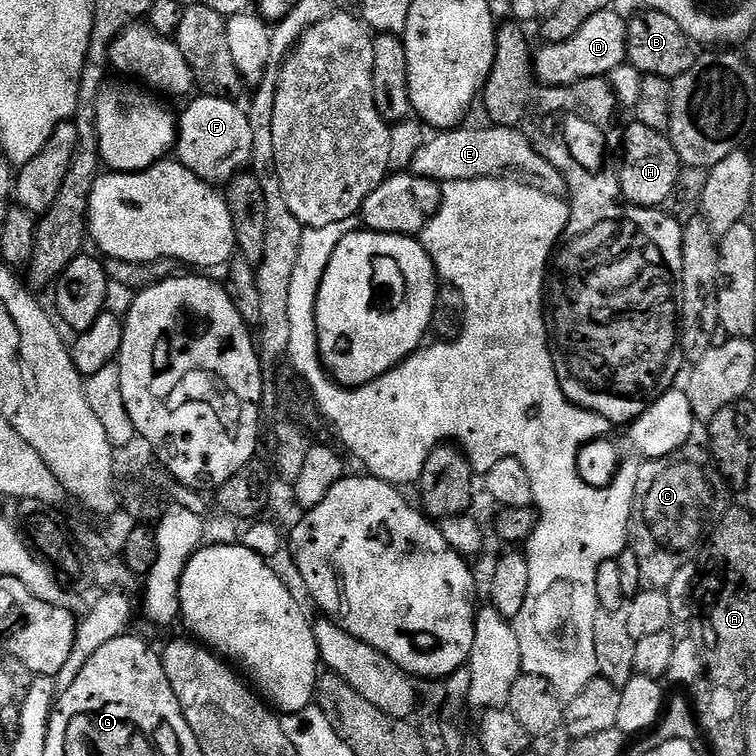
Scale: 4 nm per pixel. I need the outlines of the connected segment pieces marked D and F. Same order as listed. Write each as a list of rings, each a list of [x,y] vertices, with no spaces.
[[[607,8],[602,14],[594,14],[594,18],[574,34],[566,42],[544,44],[534,52],[534,71],[537,80],[554,88],[562,88],[565,84],[577,84],[580,80],[589,80],[595,76],[607,77],[614,66],[622,66],[628,58],[628,20],[621,13]]]
[[[197,95],[197,100],[178,116],[175,155],[193,174],[213,186],[227,185],[232,177],[252,163],[254,137],[247,111],[236,100]]]

